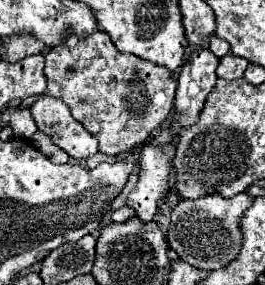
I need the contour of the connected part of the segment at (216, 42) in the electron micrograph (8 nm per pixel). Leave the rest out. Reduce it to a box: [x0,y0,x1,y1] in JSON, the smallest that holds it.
[210,36,230,58]

